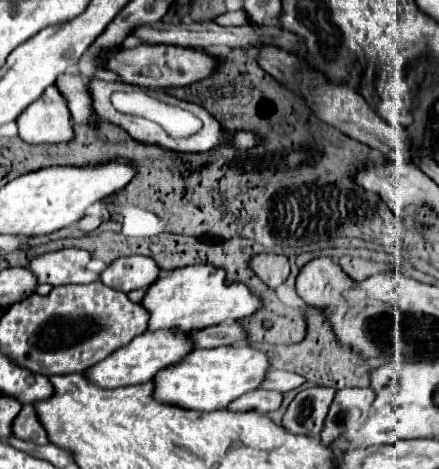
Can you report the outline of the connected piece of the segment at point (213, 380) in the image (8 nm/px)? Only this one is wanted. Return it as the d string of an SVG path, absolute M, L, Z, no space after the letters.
M243 345L243 347L215 347L215 349L195 349L179 363L163 367L153 379L153 397L155 401L181 407L181 409L199 409L215 411L225 409L229 401L239 395L259 387L267 371L265 353Z

